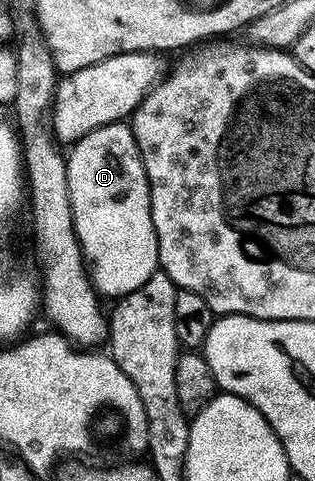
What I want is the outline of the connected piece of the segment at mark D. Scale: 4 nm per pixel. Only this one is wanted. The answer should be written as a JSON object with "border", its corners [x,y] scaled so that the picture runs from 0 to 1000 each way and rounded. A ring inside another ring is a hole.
{"border":[[[400,256],[324,260],[232,295],[219,310],[210,326],[216,405],[286,582],[327,620],[403,617],[502,559],[476,383],[425,270]]]}

